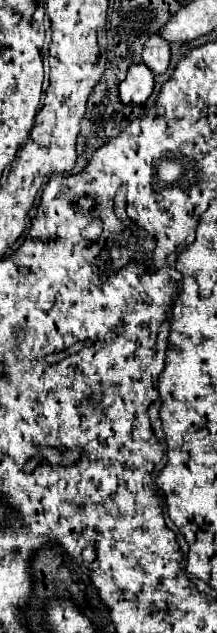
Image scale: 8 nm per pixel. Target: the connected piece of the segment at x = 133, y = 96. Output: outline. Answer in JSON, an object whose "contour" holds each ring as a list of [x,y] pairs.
{"contour":[[[133,64],[127,70],[125,80],[119,84],[119,98],[123,104],[143,104],[153,92],[155,76],[145,64]]]}

